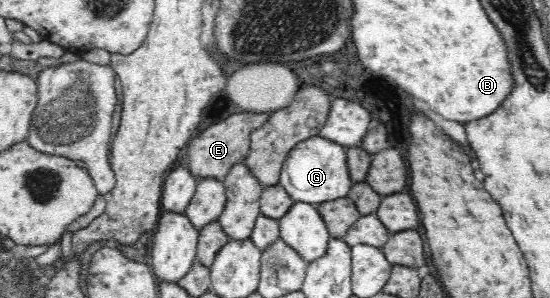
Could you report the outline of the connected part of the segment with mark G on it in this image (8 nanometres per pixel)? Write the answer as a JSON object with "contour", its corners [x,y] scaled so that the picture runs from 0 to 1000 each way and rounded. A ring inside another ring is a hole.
{"contour":[[[580,456],[549,473],[525,513],[511,570],[507,624],[536,681],[576,688],[629,661],[642,621],[631,560],[629,500]]]}

